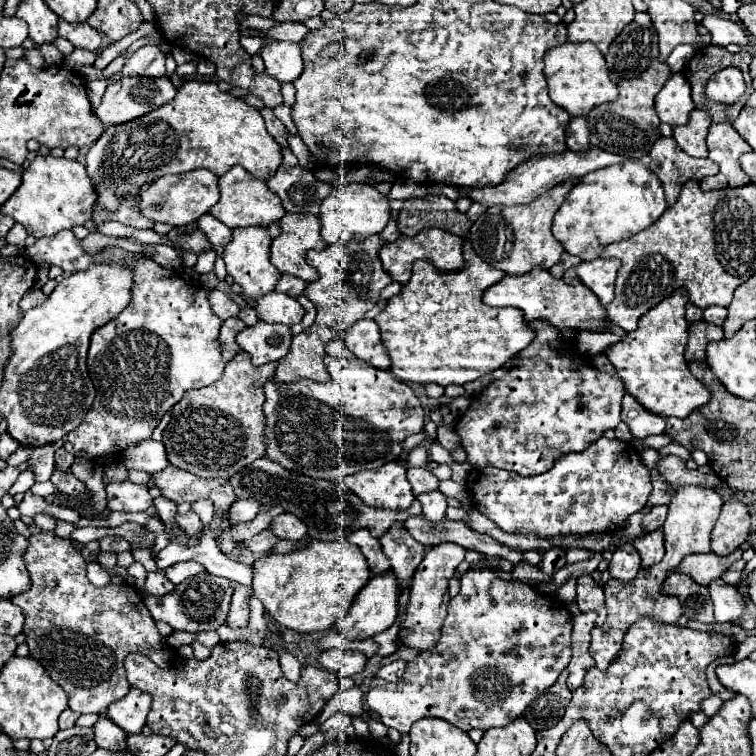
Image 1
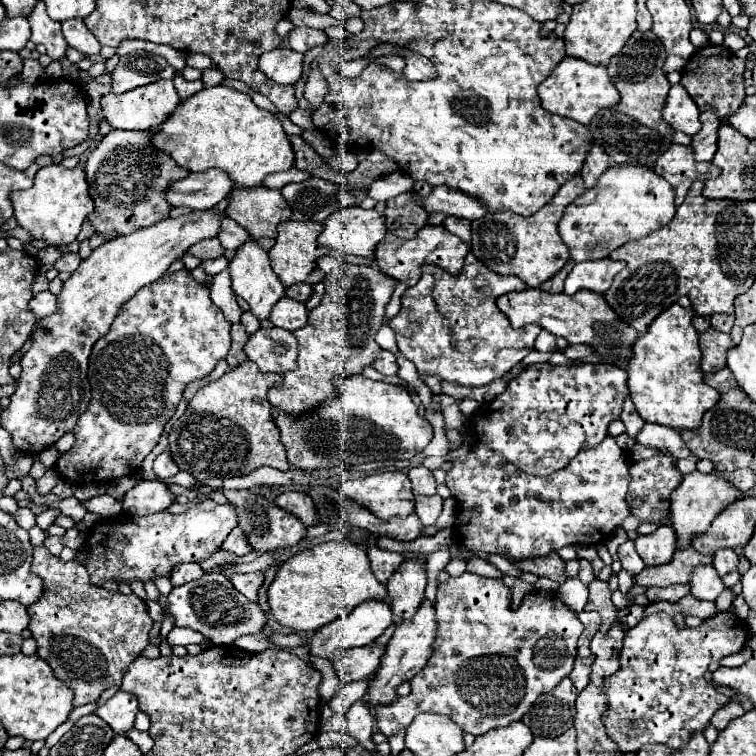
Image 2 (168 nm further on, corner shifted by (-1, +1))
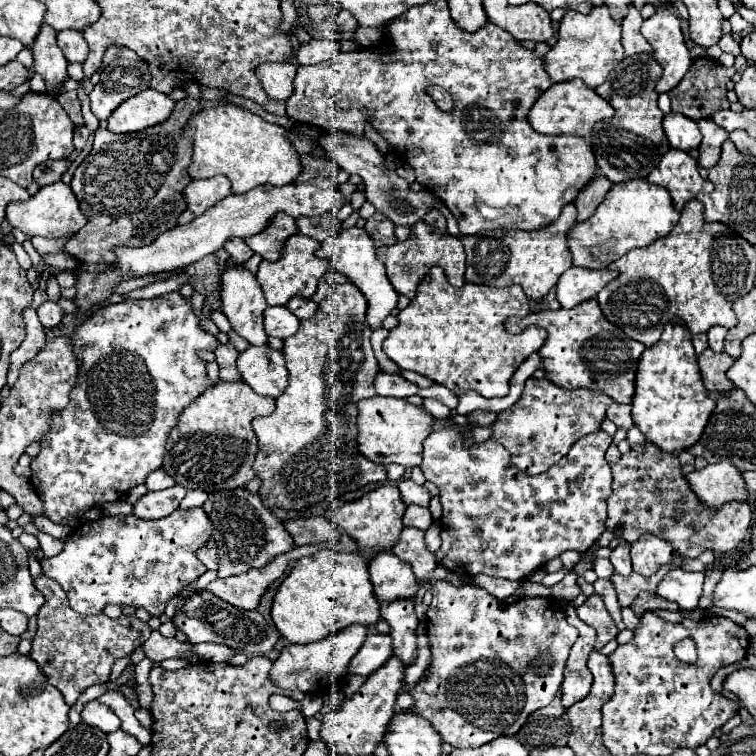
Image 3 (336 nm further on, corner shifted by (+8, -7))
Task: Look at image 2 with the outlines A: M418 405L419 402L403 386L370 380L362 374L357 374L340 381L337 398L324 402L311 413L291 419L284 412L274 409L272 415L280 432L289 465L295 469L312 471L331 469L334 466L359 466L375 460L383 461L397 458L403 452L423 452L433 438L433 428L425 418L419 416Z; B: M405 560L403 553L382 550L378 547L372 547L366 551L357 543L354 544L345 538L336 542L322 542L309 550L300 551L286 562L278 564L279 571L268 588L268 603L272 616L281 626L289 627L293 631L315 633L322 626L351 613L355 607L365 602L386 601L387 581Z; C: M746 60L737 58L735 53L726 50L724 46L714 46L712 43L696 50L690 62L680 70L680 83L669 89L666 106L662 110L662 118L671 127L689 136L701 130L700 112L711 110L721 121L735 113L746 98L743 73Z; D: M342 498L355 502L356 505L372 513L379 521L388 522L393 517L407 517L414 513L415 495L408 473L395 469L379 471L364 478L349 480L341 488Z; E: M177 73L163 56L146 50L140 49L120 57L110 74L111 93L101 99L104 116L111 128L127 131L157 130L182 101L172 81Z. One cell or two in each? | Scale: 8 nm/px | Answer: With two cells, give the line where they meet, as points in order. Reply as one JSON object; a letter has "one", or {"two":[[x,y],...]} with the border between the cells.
{"A":"one","B":{"two":[[367,551],[372,573],[385,585]]},"C":{"two":[[680,83],[690,97],[700,111]]},"D":"one","E":{"two":[[171,79],[151,81],[123,93],[111,93]]}}

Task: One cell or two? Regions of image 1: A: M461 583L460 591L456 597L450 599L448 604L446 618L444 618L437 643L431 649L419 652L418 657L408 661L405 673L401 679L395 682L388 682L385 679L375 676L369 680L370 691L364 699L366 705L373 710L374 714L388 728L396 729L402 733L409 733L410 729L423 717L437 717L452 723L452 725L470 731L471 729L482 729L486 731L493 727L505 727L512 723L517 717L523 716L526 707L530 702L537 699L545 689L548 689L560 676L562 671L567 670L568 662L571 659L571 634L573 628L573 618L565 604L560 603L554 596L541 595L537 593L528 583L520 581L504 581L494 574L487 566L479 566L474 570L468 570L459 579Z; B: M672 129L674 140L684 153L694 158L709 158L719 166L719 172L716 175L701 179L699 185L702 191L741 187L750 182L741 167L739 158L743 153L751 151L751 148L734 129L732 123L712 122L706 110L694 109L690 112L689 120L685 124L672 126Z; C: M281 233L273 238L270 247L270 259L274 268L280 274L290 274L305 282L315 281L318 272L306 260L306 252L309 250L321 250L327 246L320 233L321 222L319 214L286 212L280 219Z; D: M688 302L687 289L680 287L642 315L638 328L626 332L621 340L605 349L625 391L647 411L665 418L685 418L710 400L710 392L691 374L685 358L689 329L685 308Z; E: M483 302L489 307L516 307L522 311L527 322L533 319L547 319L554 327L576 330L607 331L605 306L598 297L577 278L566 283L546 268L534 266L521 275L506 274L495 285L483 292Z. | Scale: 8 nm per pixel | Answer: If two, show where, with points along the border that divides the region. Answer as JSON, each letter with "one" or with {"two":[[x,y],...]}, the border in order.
{"A":"one","B":{"two":[[713,122],[705,136],[707,157]]},"C":"one","D":"one","E":"one"}

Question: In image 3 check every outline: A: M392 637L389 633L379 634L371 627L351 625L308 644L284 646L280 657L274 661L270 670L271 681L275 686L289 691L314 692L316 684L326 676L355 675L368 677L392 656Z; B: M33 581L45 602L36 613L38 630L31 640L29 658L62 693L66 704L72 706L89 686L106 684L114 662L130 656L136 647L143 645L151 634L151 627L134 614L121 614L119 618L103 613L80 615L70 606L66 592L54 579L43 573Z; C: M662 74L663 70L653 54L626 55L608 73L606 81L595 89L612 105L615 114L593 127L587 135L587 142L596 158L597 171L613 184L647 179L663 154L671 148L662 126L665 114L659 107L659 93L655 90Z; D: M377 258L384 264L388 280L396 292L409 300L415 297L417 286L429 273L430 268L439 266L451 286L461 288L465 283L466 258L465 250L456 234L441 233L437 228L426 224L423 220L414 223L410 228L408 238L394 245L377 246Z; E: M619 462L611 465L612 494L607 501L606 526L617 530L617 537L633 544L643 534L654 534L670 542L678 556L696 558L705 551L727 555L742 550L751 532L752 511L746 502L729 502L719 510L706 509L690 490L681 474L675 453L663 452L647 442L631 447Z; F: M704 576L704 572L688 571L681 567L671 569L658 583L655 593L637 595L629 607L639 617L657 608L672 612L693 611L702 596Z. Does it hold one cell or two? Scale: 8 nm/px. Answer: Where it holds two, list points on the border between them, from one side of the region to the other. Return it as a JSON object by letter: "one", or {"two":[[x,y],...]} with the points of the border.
{"A":{"two":[[373,629],[349,660],[346,668],[347,674]]},"B":"one","C":"one","D":"one","E":"one","F":{"two":[[655,593],[673,601],[681,609]]}}

